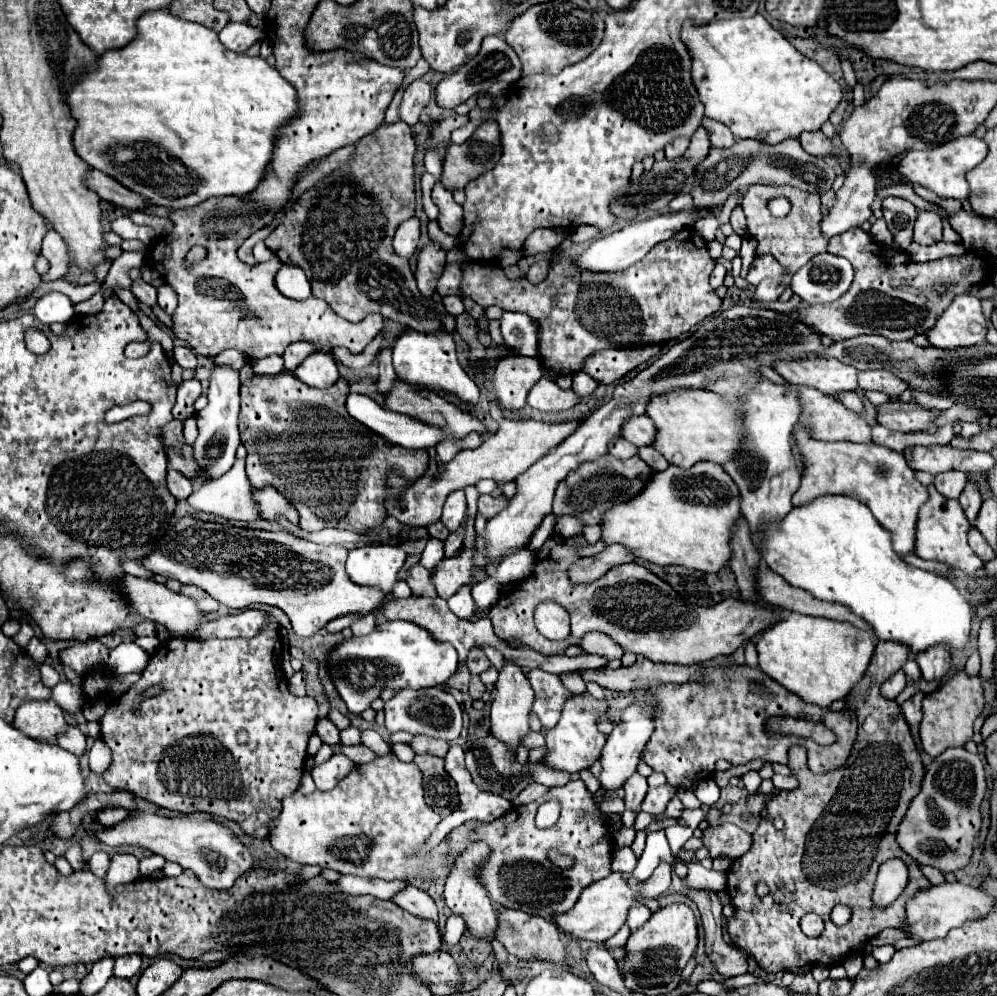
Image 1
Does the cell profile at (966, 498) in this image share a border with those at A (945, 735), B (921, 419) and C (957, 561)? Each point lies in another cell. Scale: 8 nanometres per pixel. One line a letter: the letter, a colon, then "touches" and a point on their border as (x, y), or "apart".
A: apart
B: apart
C: touches (964, 512)

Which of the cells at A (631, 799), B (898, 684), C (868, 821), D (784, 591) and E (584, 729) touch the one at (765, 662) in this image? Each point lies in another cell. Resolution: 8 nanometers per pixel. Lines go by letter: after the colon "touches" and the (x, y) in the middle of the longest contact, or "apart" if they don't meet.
A: apart
B: apart
C: touches (866, 669)
D: touches (832, 619)
E: apart

